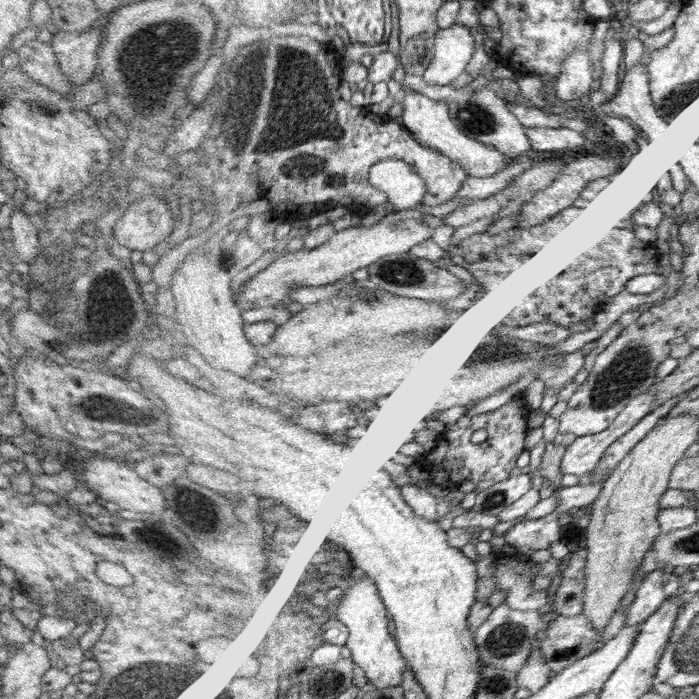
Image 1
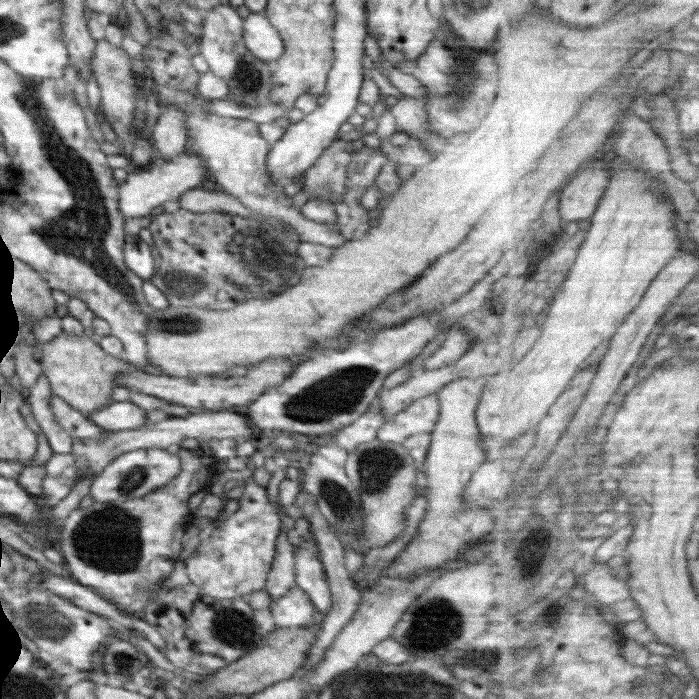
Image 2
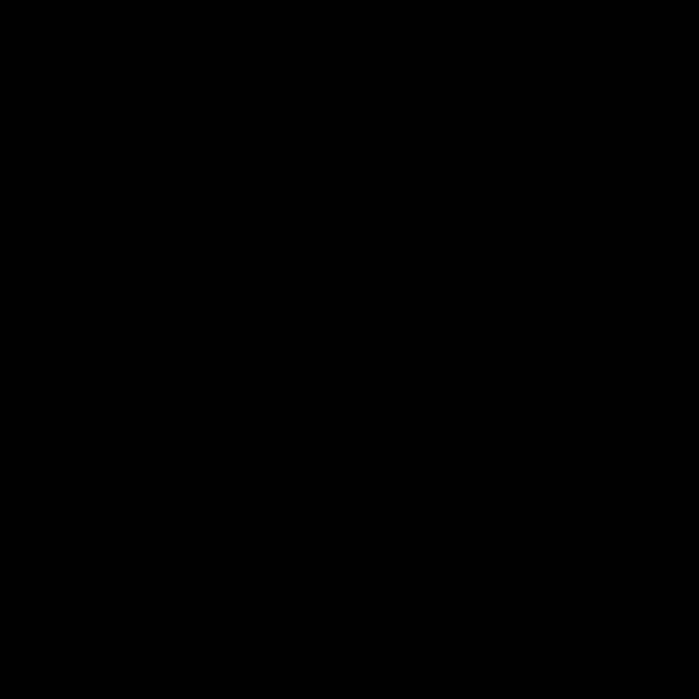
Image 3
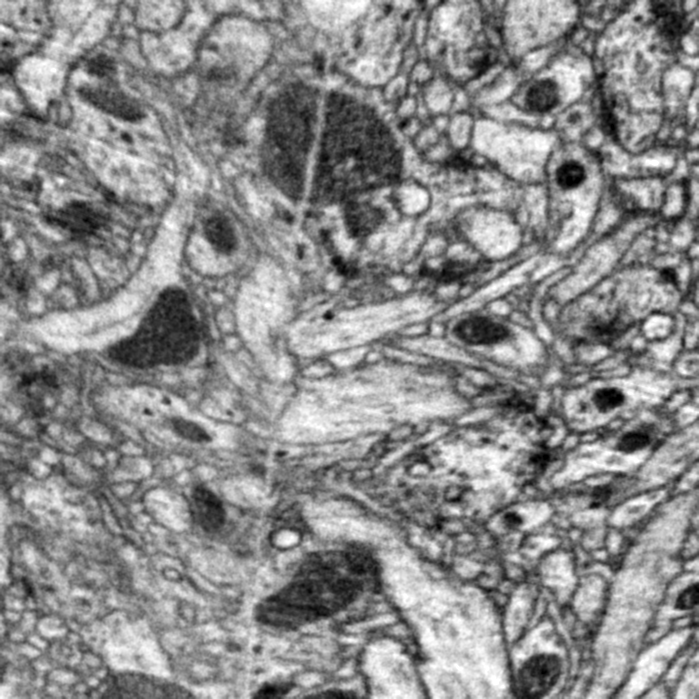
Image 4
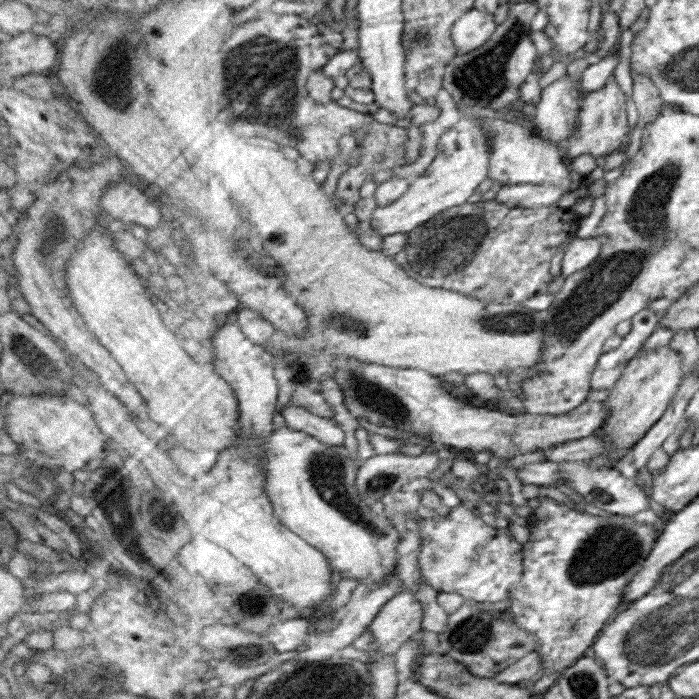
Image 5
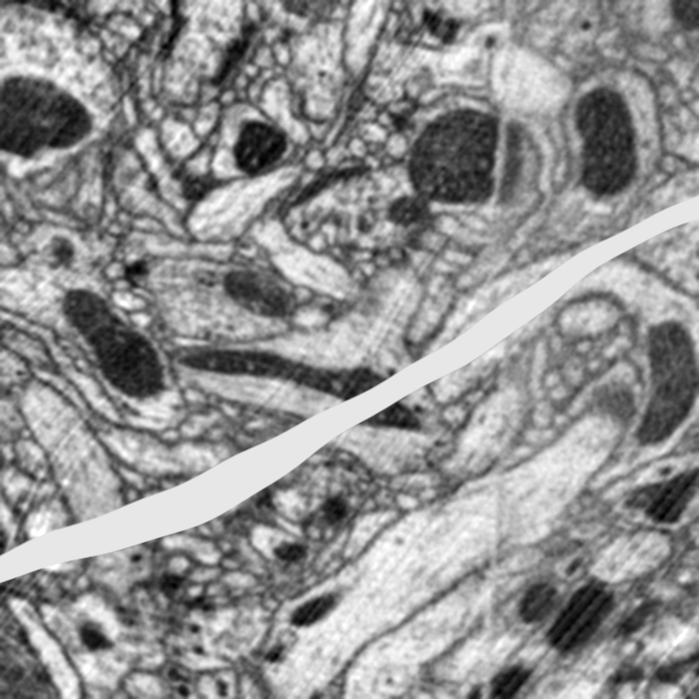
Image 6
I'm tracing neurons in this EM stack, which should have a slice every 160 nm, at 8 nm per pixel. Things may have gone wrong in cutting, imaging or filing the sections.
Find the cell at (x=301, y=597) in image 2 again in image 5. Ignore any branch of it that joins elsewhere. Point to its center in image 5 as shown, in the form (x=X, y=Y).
(x=403, y=616)

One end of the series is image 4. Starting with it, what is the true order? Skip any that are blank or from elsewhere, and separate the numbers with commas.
4, 1, 6, 5, 2

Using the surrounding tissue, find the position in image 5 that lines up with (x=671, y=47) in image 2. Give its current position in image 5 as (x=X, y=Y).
(x=46, y=39)

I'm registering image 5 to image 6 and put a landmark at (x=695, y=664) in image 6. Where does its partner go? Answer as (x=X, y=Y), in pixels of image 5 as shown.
(x=0, y=549)

